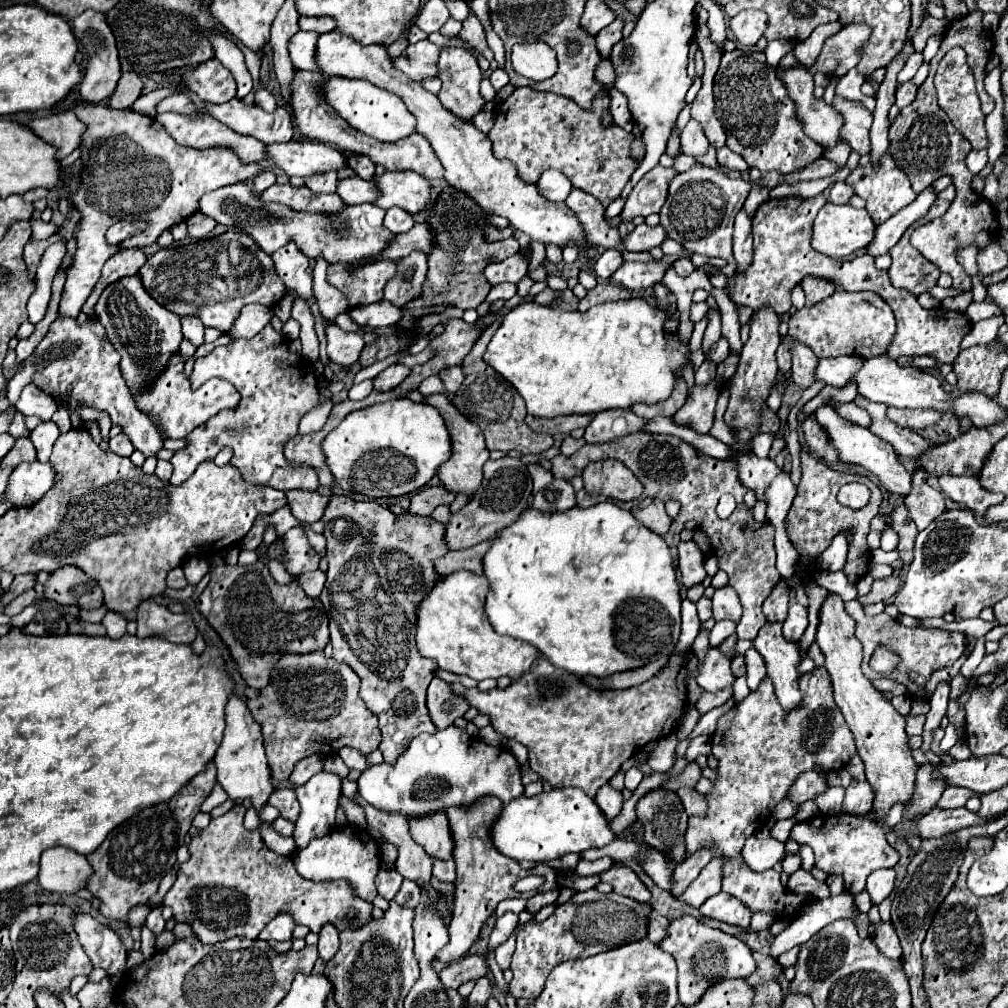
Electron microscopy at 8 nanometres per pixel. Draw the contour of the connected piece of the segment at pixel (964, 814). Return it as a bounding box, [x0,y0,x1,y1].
[917,807,991,839]

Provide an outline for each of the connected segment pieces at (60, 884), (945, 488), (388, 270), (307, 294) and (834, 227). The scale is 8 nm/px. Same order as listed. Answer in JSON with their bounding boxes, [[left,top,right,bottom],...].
[[39,847,93,895],[939,475,995,523],[327,259,395,307],[271,243,317,307],[813,203,875,257]]

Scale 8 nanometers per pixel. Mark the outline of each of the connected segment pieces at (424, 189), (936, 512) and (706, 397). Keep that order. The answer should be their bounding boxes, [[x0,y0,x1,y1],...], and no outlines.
[[375,171,431,215],[905,469,945,531],[673,381,719,433]]

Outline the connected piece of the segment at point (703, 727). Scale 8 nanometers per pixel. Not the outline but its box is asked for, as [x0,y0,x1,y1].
[688,698,735,740]

